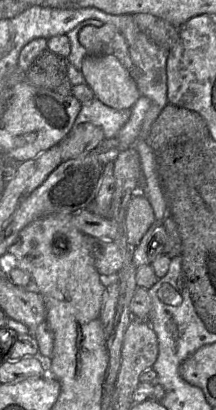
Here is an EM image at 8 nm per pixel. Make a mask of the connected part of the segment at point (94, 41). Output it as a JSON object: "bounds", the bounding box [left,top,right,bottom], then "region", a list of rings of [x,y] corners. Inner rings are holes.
{"bounds":[78,24,133,73],"region":[[[112,24],[85,26],[78,34],[87,55],[114,55],[130,73],[133,62],[125,38]]]}

